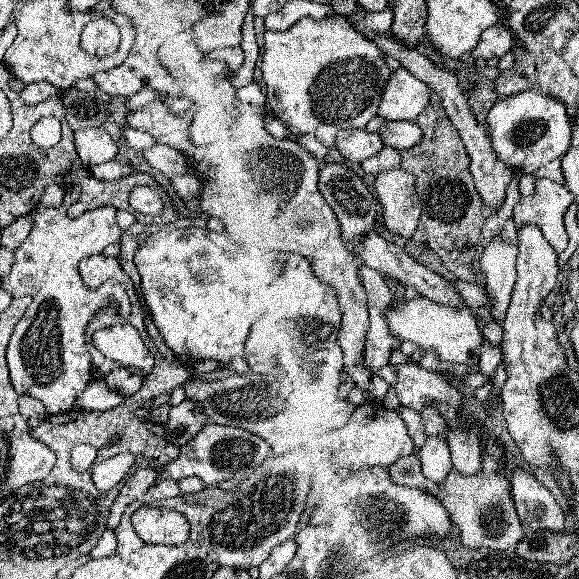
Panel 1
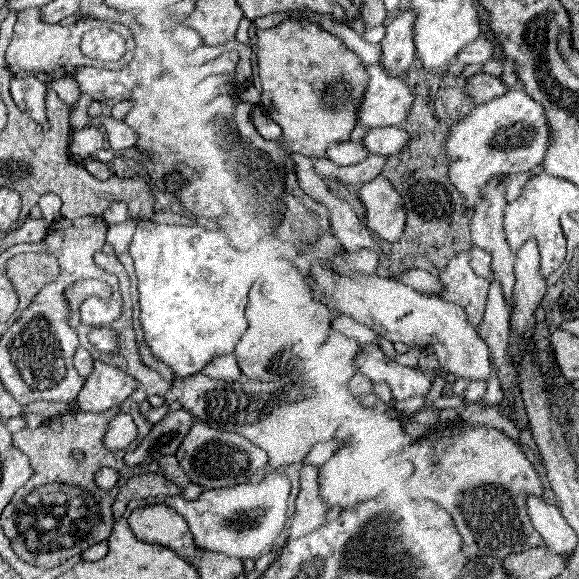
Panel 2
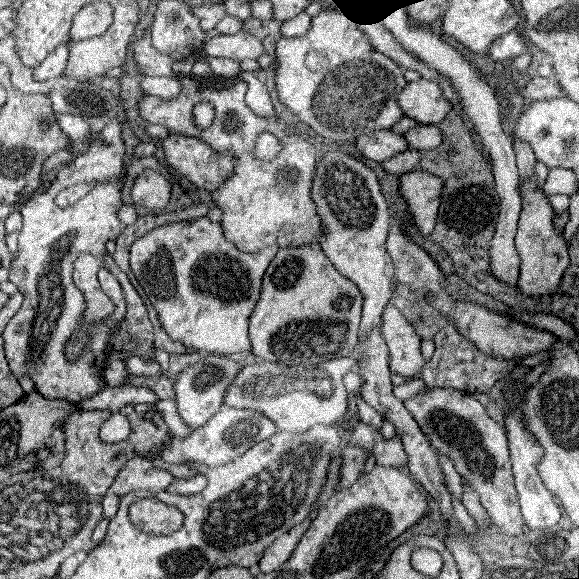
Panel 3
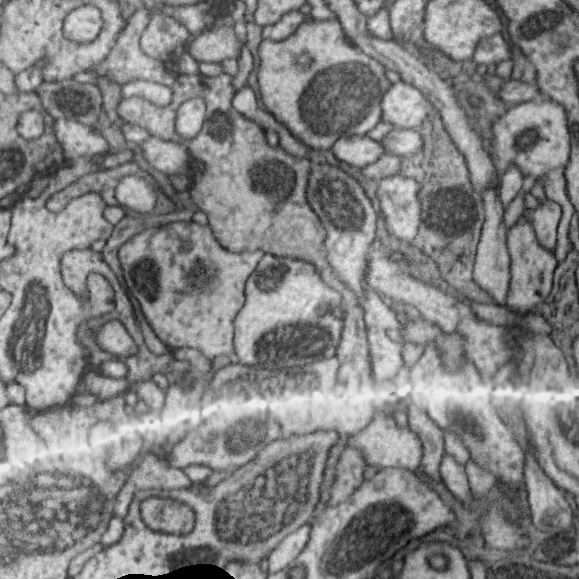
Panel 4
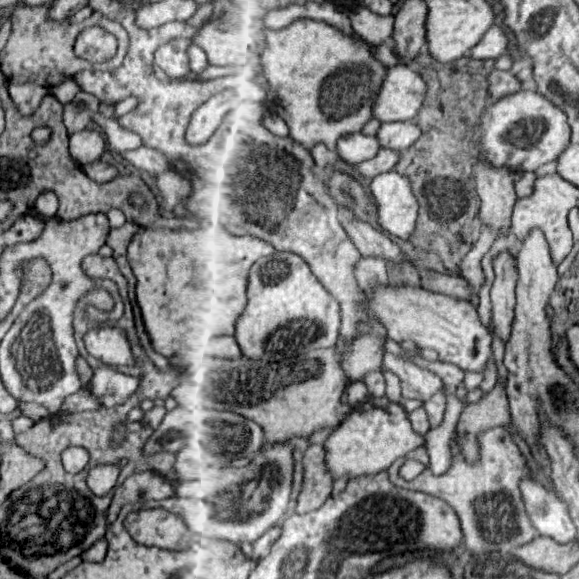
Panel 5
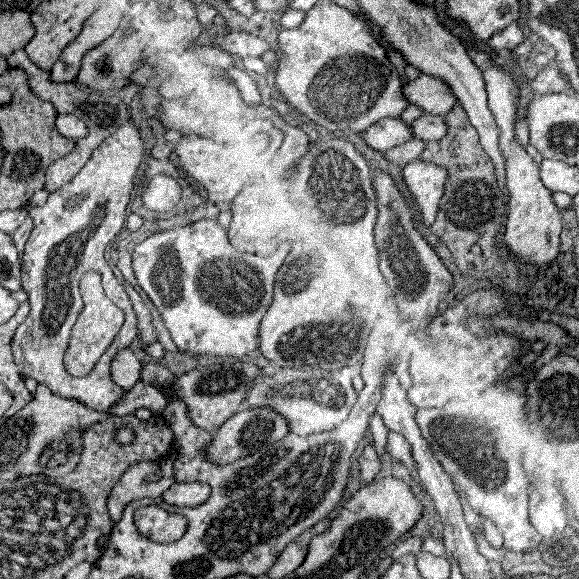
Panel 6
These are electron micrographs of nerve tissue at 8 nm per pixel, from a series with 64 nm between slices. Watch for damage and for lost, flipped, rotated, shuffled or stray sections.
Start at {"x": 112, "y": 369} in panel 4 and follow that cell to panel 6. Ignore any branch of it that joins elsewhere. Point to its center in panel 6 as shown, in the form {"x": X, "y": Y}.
{"x": 152, "y": 373}

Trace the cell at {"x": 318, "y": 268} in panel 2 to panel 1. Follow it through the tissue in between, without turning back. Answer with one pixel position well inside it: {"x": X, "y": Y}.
{"x": 454, "y": 335}

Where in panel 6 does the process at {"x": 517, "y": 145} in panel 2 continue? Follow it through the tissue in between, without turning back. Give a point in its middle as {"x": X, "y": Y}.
{"x": 560, "y": 129}

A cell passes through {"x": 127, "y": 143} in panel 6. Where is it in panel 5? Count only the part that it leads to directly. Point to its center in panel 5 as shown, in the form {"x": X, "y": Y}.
{"x": 37, "y": 360}

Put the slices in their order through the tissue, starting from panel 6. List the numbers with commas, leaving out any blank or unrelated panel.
6, 3, 4, 1, 5, 2

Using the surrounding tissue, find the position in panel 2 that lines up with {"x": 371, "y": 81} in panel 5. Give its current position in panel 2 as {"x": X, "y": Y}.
{"x": 366, "y": 83}

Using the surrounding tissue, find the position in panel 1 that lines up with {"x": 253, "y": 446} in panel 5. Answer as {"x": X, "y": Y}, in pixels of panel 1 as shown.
{"x": 256, "y": 465}

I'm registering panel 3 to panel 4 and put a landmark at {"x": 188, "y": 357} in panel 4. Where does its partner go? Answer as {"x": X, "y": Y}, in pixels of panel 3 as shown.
{"x": 199, "y": 355}

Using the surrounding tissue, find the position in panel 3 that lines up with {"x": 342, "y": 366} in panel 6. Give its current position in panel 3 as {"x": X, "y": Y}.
{"x": 336, "y": 360}

